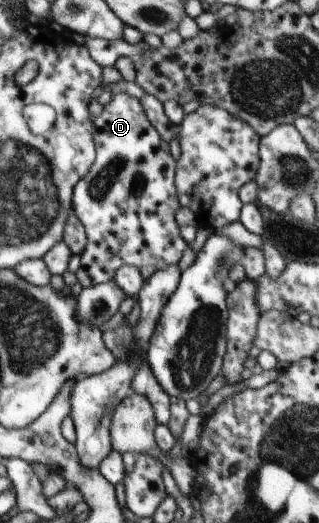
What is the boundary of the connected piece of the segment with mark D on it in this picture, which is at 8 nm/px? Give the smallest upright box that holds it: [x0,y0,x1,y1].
[72,93,188,288]

